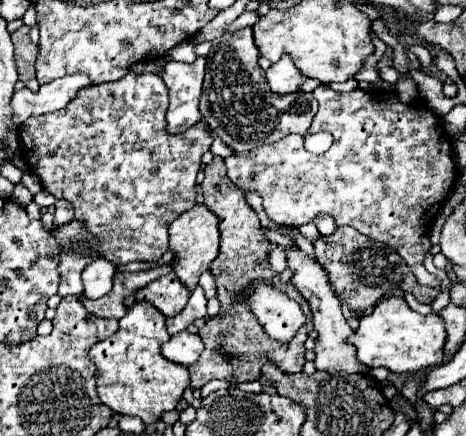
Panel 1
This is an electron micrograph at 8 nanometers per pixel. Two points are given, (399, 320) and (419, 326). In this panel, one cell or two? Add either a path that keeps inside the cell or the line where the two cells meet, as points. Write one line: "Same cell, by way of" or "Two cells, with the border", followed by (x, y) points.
Same cell, by way of (409, 319)

